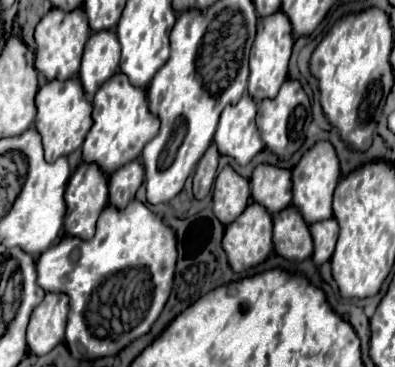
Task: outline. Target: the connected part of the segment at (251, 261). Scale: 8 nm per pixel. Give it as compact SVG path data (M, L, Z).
M258 202L246 206L246 210L226 226L222 248L228 256L232 270L242 272L258 266L272 252L272 216Z

